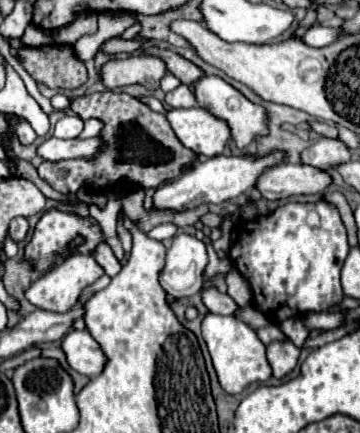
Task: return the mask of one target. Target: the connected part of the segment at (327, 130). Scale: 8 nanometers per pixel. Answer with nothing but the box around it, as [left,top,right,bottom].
[307,120,337,138]

